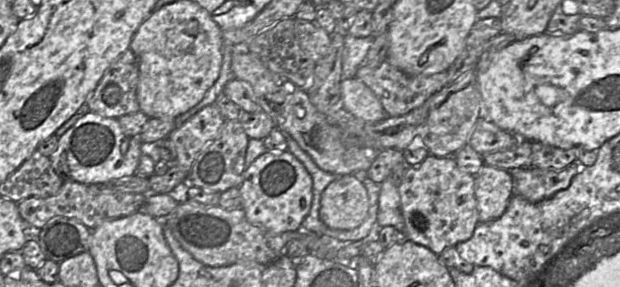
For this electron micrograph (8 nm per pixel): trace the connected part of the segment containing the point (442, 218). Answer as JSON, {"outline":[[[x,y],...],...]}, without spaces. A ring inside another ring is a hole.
{"outline":[[[431,154],[418,166],[409,166],[398,187],[407,240],[439,256],[444,250],[469,240],[479,223],[475,176],[461,171],[453,157]]]}

